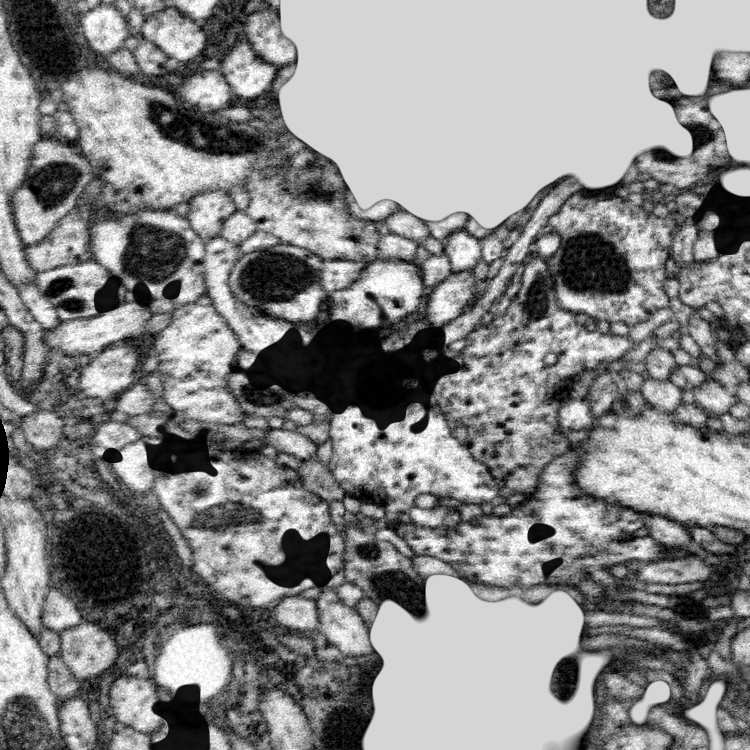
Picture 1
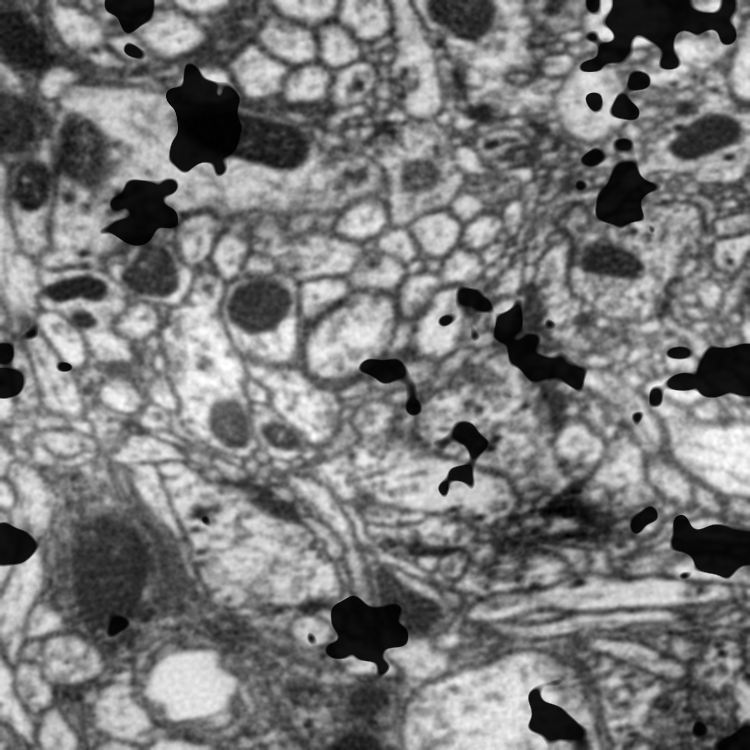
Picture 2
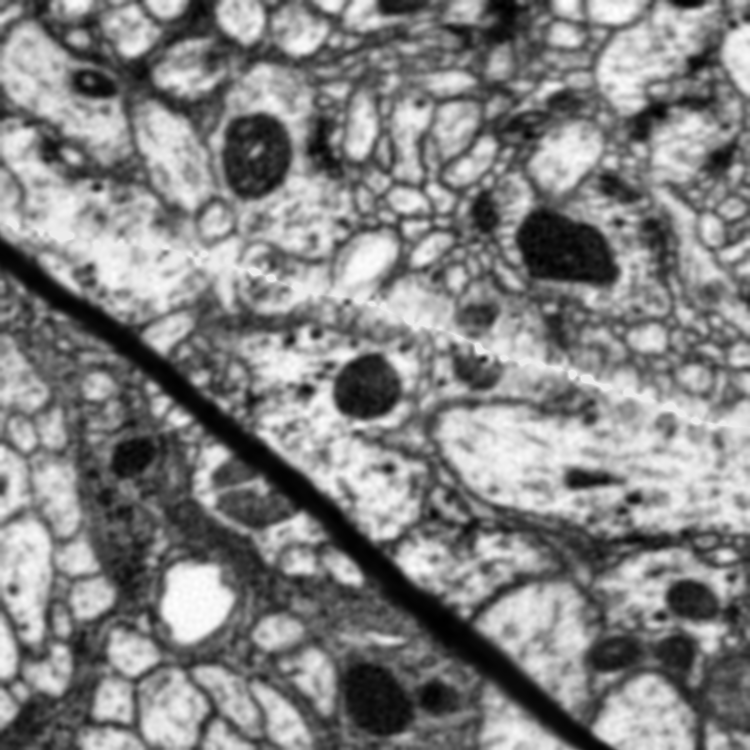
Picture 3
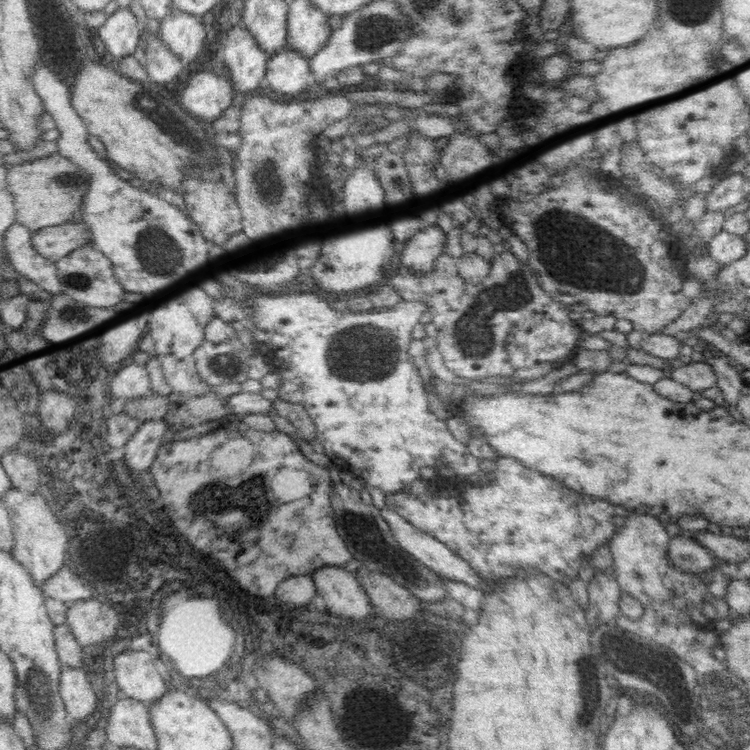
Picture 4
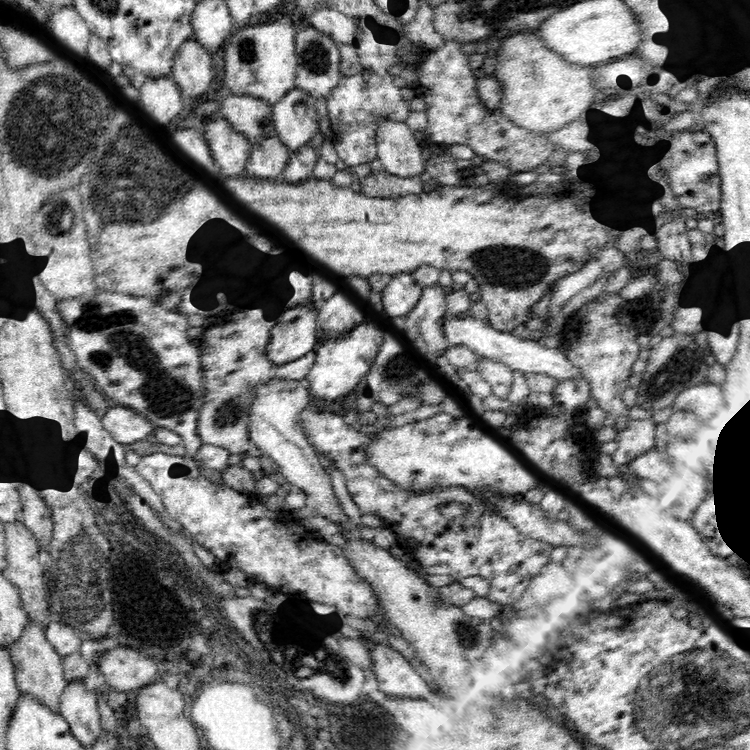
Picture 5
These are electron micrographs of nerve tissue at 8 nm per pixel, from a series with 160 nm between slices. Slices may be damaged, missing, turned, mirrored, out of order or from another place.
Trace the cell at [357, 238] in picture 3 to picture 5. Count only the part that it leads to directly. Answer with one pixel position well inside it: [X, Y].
[339, 366]

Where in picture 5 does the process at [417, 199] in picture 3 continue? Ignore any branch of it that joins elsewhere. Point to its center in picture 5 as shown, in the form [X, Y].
[529, 356]

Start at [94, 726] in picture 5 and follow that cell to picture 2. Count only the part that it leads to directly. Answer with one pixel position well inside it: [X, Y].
[37, 695]

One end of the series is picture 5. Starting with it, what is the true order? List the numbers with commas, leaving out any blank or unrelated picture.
5, 2, 1, 4, 3

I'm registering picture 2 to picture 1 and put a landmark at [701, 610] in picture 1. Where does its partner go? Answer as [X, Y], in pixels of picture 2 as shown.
[719, 591]

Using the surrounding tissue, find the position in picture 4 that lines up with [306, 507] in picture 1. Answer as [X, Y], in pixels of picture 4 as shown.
[297, 478]

